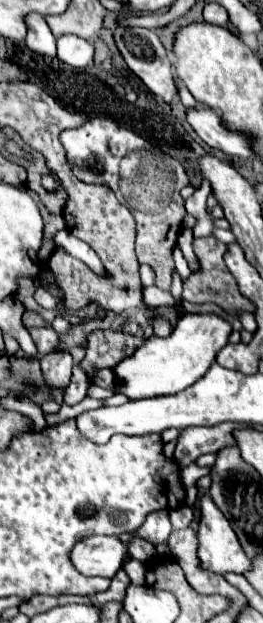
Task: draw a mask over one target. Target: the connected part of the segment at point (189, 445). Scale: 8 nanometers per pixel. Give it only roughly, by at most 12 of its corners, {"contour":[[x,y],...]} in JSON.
{"contour":[[222,423],[182,429],[174,461],[186,467],[204,453],[234,443],[232,431],[246,425]]}

